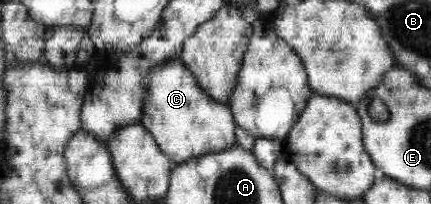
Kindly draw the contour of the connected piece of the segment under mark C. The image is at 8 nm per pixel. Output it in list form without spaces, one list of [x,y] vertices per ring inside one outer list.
[[[181,59],[166,63],[153,73],[140,123],[150,131],[159,148],[174,164],[220,152],[236,144],[234,128],[237,124],[231,110],[200,88],[194,74]]]

